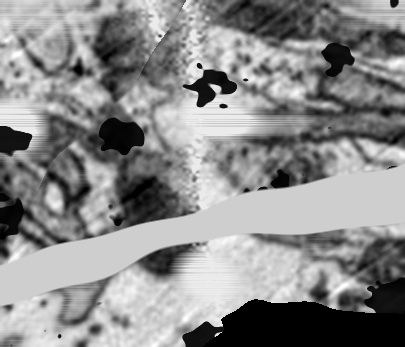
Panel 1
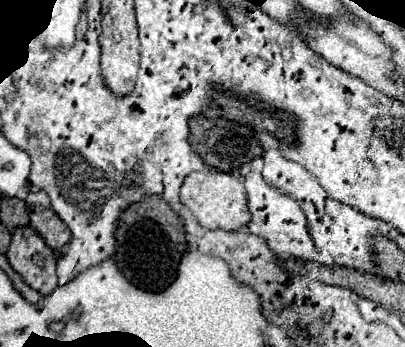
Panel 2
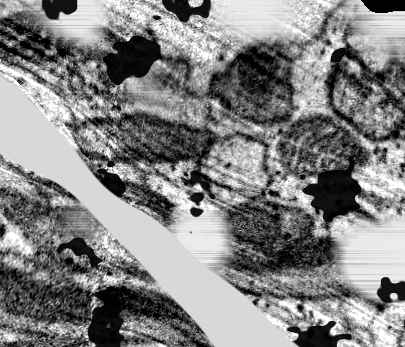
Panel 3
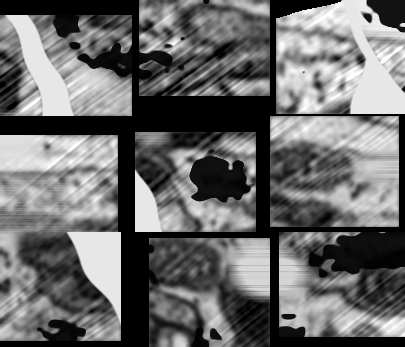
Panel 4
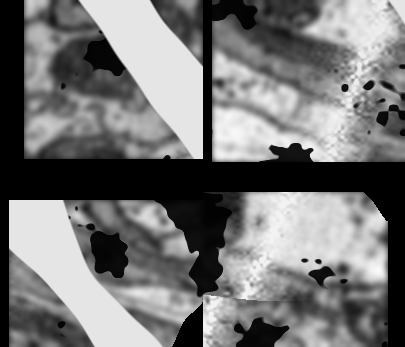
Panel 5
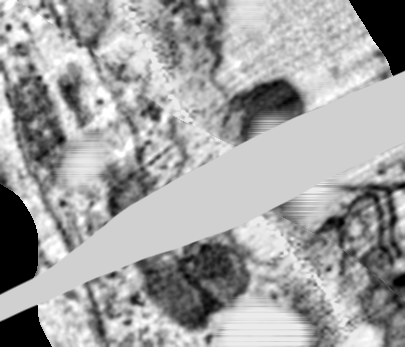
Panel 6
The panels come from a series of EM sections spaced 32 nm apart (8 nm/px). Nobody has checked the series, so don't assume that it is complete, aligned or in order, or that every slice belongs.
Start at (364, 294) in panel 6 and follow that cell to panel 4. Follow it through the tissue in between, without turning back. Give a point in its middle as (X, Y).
(170, 310)

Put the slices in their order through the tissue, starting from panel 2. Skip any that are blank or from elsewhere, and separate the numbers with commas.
2, 6, 4, 1, 5, 3

